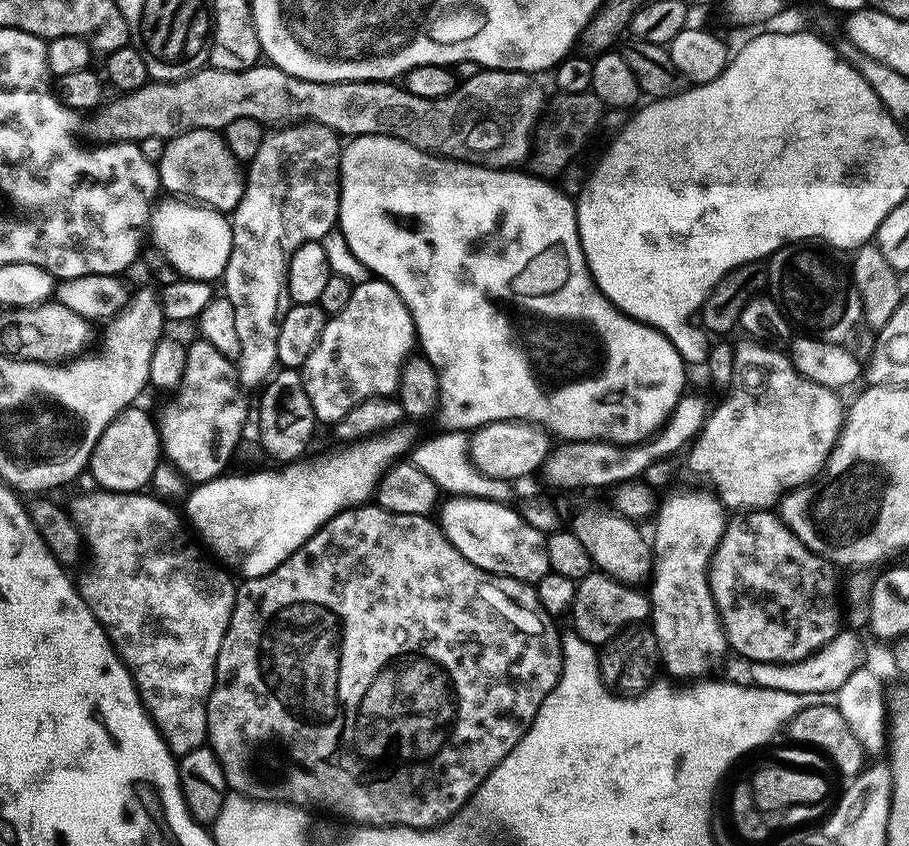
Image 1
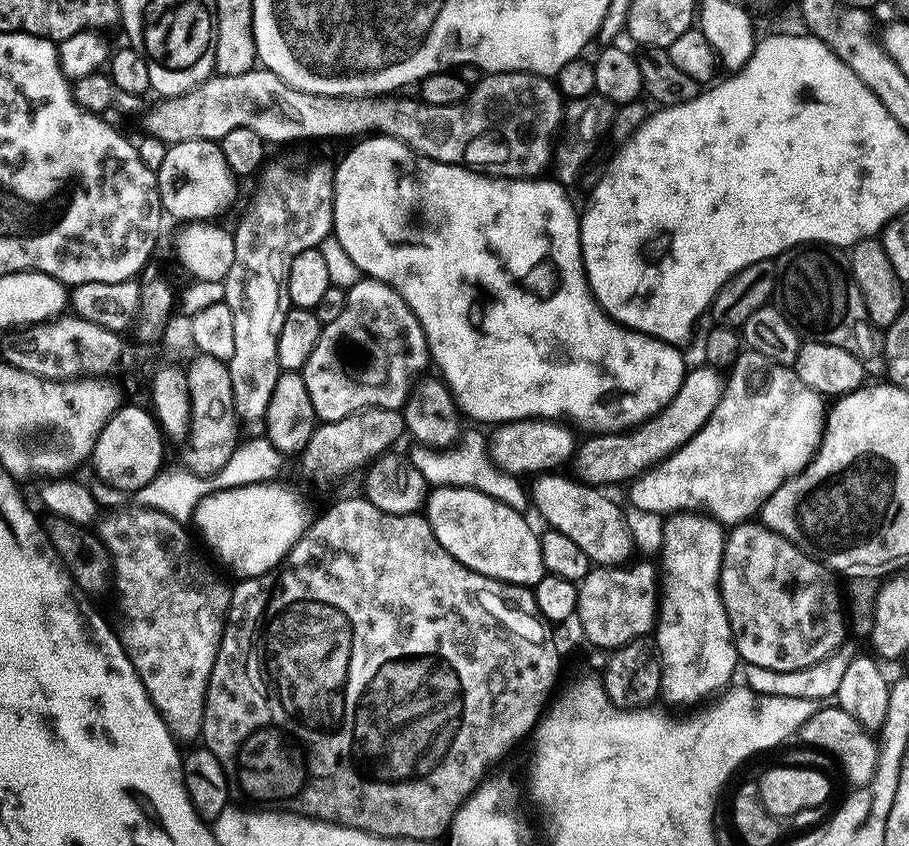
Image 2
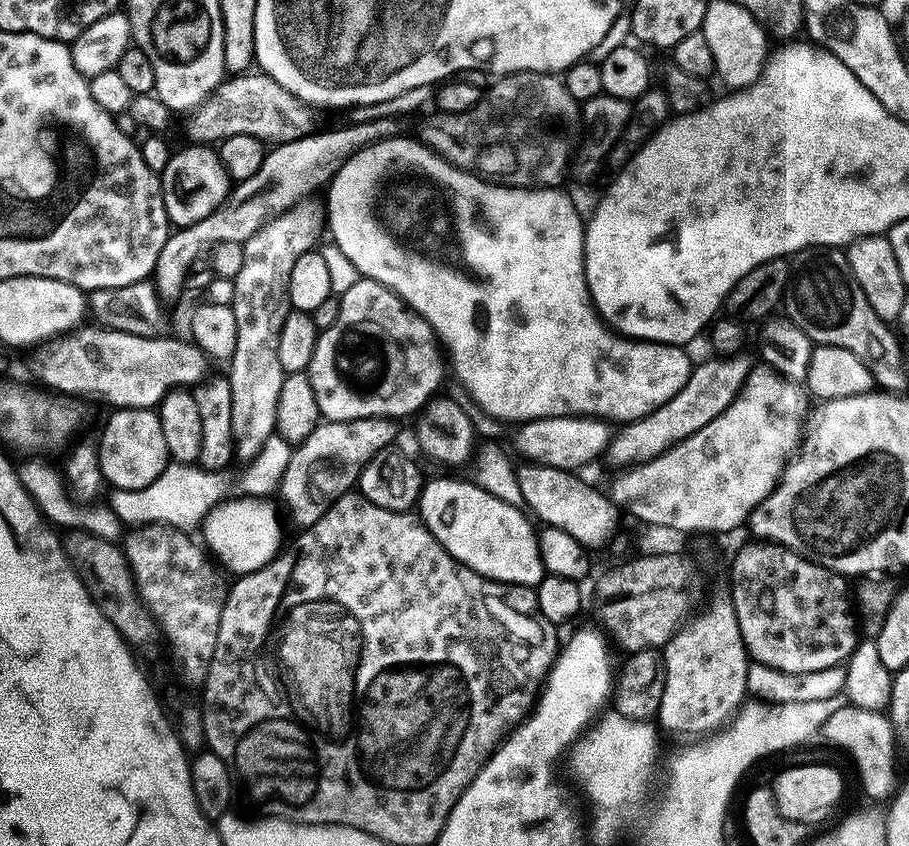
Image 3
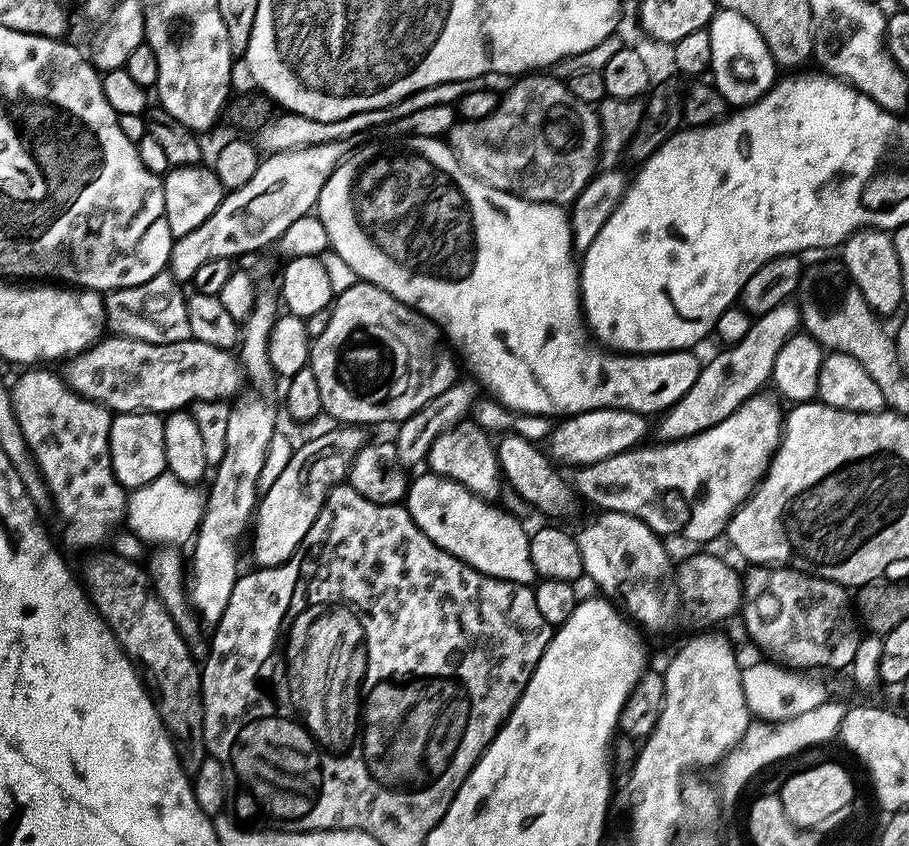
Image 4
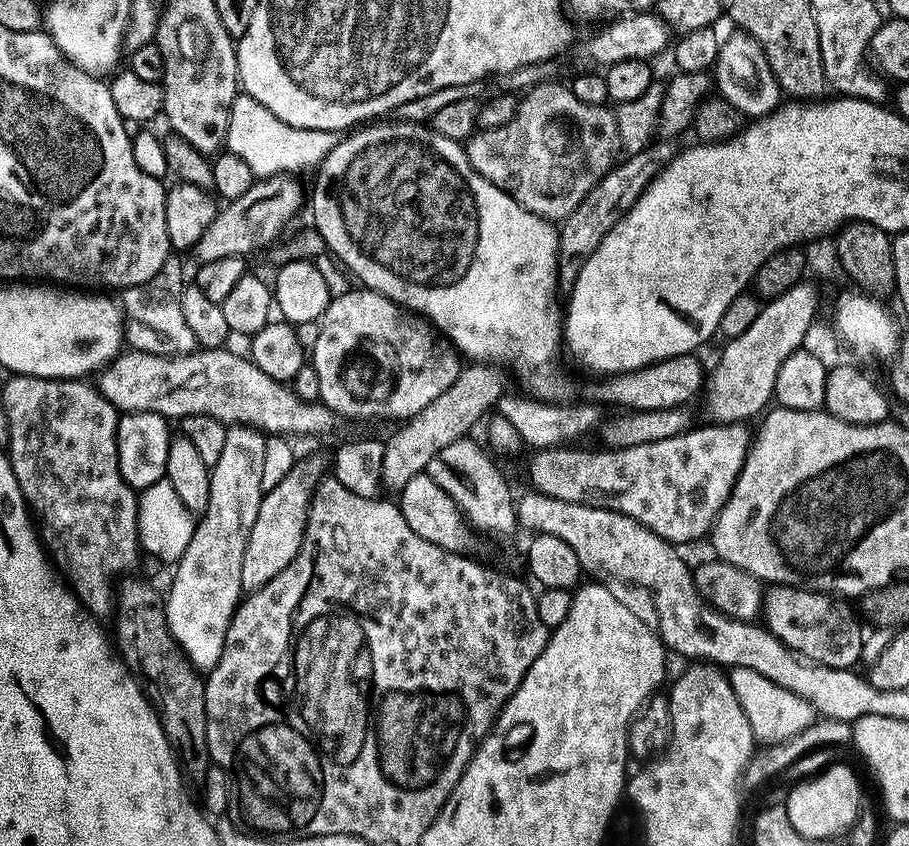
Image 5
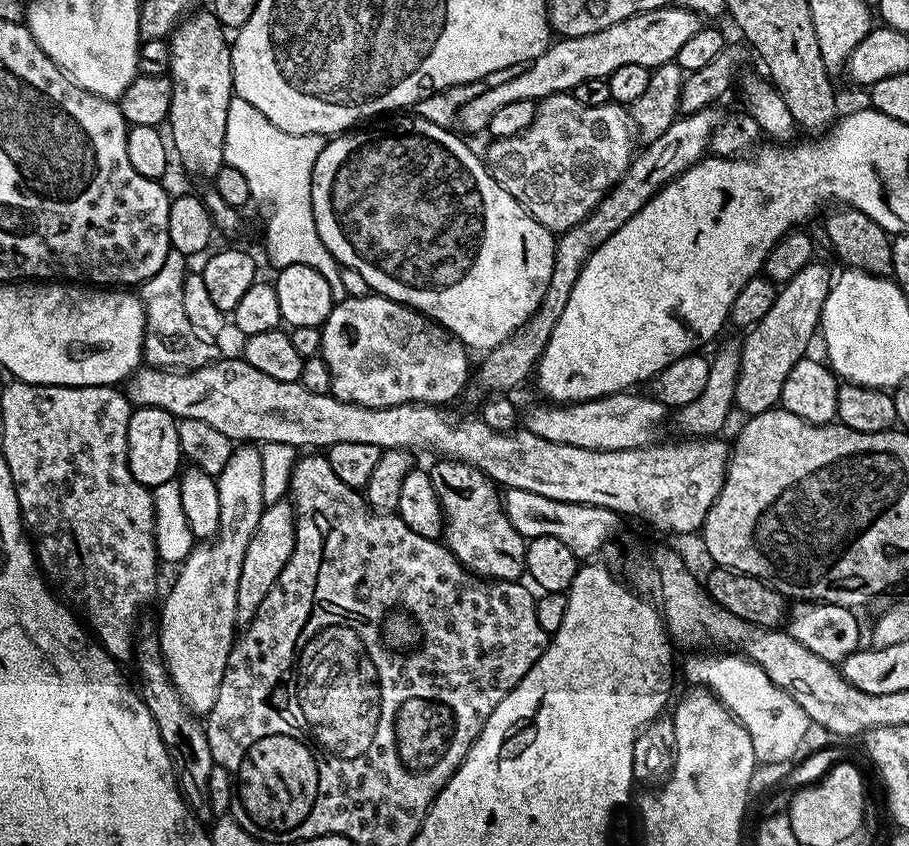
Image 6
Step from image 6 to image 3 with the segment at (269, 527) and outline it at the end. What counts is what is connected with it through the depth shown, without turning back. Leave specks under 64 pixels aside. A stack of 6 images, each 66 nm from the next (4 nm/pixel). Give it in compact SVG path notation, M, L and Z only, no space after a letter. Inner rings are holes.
M381 418L379 420L347 420L346 422L334 422L333 420L321 422L301 444L295 445L289 465L286 466L285 473L282 474L278 496L284 499L284 504L288 507L288 516L297 524L297 529L303 530L310 527L326 510L339 498L347 496L357 487L360 471L378 454L383 448L389 447L396 436L397 421L392 418Z

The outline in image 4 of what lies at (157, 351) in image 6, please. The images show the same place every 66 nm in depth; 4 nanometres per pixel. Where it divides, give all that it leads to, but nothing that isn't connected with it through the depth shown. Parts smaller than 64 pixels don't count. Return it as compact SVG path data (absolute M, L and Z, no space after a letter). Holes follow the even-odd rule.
M160 272L142 286L119 288L107 293L102 300L102 316L113 333L138 342L151 344L173 344L192 339L188 301L181 281L173 278L171 272Z

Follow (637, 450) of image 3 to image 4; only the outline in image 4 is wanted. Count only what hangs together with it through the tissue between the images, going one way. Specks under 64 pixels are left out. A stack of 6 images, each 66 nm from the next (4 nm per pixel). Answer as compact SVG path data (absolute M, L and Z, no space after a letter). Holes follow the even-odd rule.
M790 302L779 304L774 310L757 317L742 342L725 347L712 361L701 367L698 378L678 402L659 417L660 425L655 425L654 432L660 435L664 442L673 440L689 440L702 430L710 430L710 426L718 426L738 406L742 406L751 396L761 391L763 384L767 385L772 378L774 358L778 350L795 335L801 327L799 307Z

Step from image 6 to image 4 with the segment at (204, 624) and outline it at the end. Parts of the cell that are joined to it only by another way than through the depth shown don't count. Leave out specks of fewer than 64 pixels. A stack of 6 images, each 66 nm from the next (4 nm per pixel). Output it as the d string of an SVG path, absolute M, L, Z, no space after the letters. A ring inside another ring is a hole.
M262 397L244 399L237 399L231 405L230 422L226 422L226 454L222 454L222 462L215 465L211 473L212 489L207 489L204 517L200 519L200 529L191 545L186 591L195 615L197 612L209 626L215 626L222 618L234 589L238 577L236 547L240 544L240 535L244 531L245 535L253 523L258 503L258 474L266 461L270 440L278 432L276 412Z

